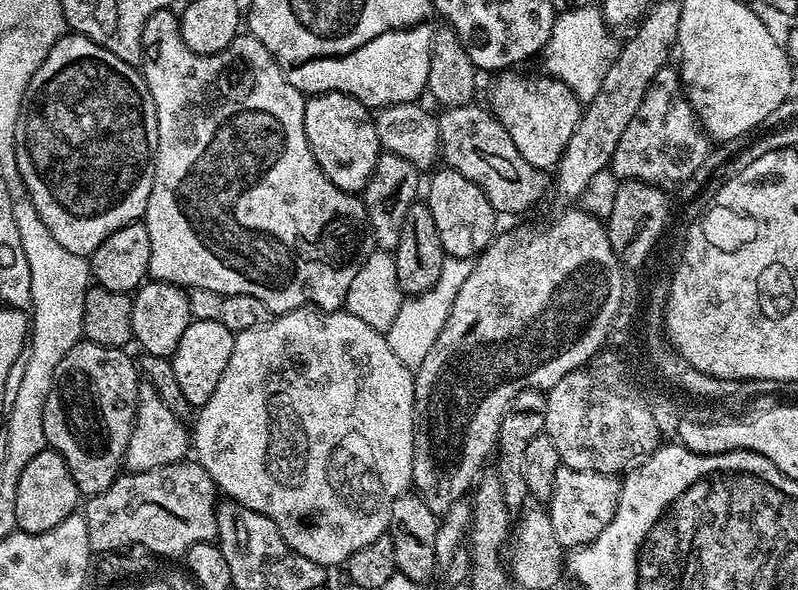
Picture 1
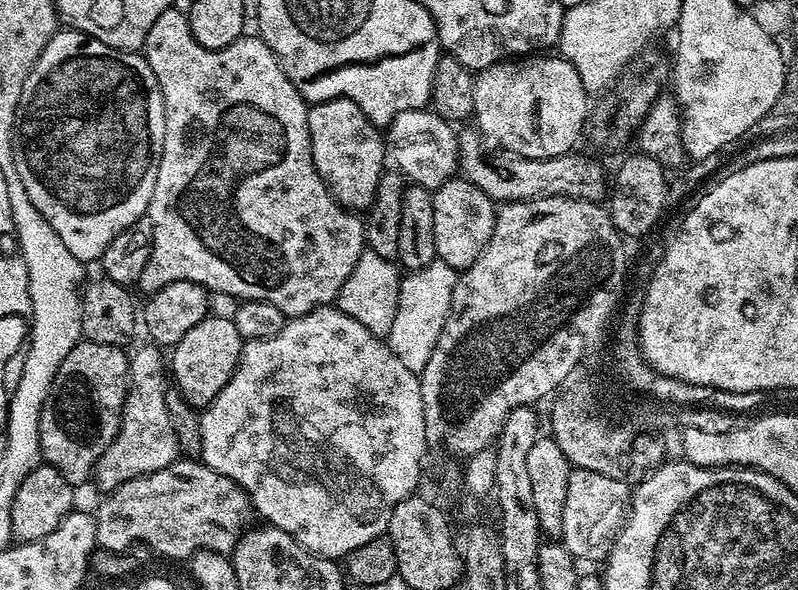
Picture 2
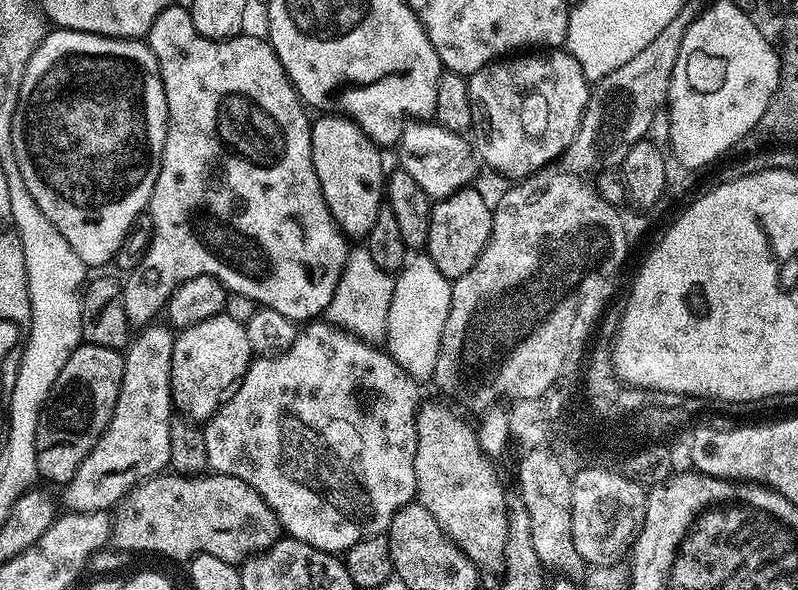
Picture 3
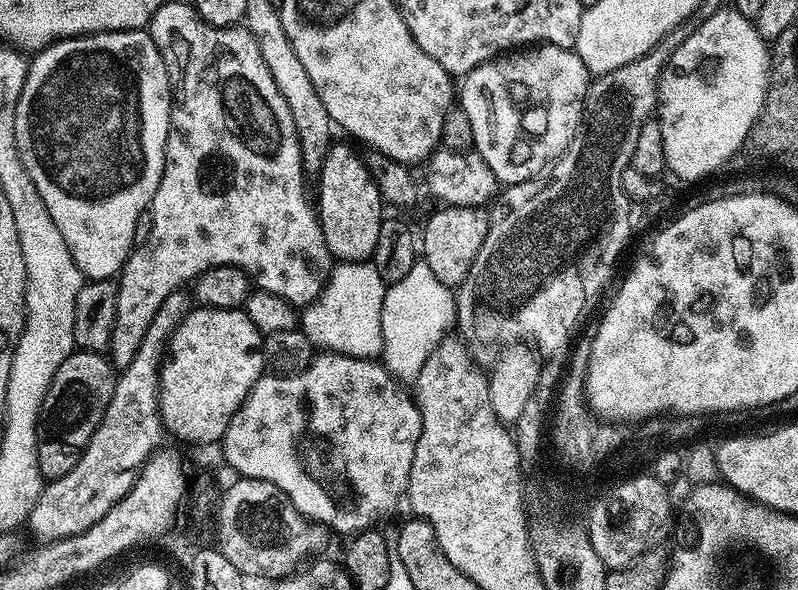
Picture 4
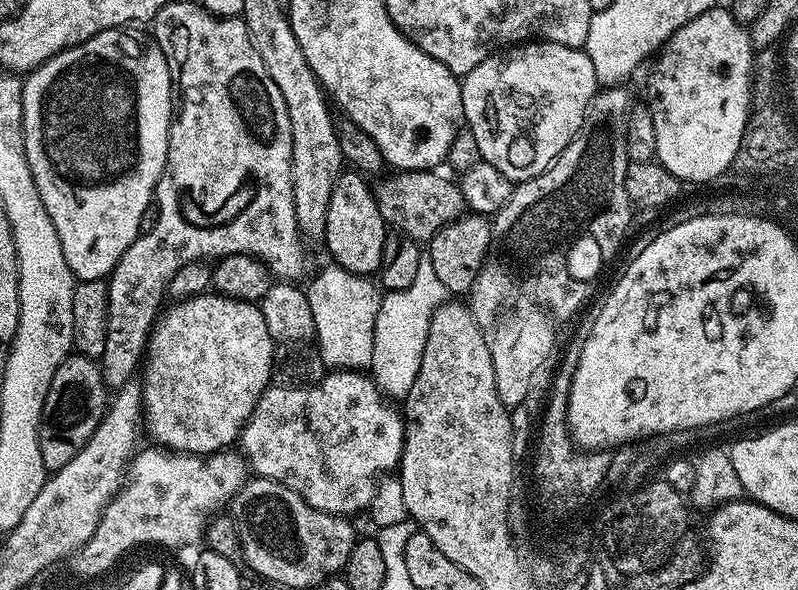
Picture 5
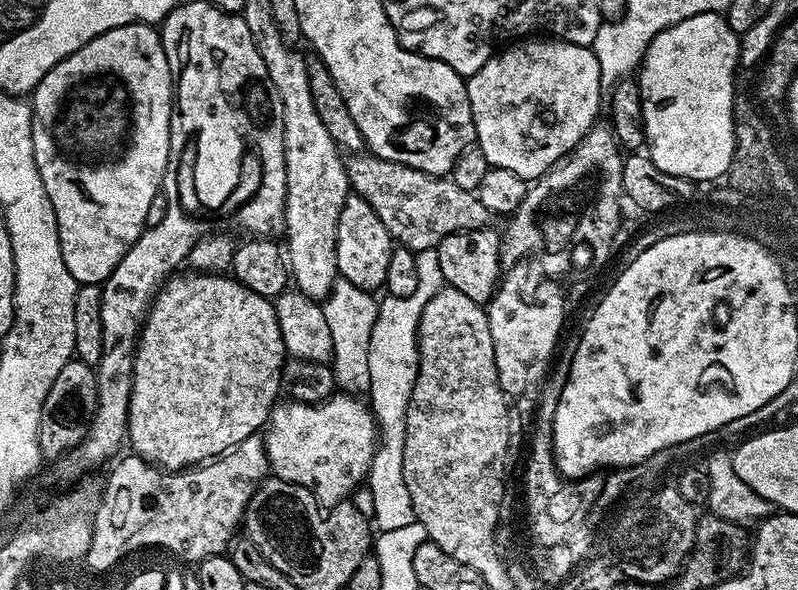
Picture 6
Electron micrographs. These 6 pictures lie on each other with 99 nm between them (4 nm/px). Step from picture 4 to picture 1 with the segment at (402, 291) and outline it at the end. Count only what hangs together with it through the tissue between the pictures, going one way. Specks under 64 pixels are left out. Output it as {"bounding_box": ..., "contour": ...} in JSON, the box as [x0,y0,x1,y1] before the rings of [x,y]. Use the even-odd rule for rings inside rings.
{"bounding_box":[386,259,472,370],"contour":[[[445,259],[442,274],[438,274],[438,280],[434,282],[434,286],[430,286],[430,290],[402,300],[397,317],[386,331],[388,345],[390,350],[394,350],[394,354],[398,354],[398,362],[402,362],[413,370],[422,366],[423,358],[426,354],[430,354],[430,346],[438,342],[438,334],[442,334],[442,326],[446,326],[446,318],[450,318],[454,298],[458,298],[458,290],[462,290],[462,282],[470,278],[472,266],[471,259]]]}

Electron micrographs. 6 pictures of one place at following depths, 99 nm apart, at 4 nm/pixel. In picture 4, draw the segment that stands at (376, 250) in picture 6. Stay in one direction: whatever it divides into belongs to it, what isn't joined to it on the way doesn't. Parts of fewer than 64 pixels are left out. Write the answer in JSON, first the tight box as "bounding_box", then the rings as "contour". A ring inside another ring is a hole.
{"bounding_box":[318,142,386,262],"contour":[[[336,142],[320,163],[318,179],[318,215],[330,254],[340,262],[371,261],[374,246],[378,246],[380,224],[386,218],[386,208],[367,163],[350,145]]]}

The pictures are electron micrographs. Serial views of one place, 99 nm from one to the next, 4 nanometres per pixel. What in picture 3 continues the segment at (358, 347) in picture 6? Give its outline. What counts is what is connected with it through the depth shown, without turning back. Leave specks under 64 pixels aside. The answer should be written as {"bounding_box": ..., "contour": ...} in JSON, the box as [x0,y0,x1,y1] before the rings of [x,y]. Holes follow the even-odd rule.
{"bounding_box":[327,246,394,344],"contour":[[[358,246],[351,249],[338,286],[335,288],[334,298],[328,307],[327,321],[369,344],[383,343],[388,334],[389,308],[393,300],[394,284],[393,275],[375,265],[367,247]]]}

